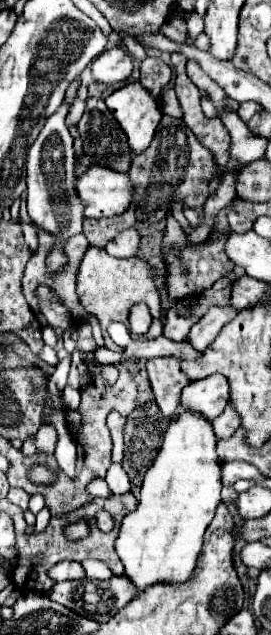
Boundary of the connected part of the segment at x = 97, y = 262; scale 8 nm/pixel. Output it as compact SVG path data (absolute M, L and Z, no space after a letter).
M89 247L85 251L85 257L81 261L79 267L79 275L77 275L77 295L81 299L81 305L99 319L101 329L103 329L103 339L105 339L105 347L111 351L121 351L119 345L115 345L107 333L107 327L113 321L121 321L123 325L129 327L129 311L135 303L145 303L153 315L153 325L151 329L141 335L141 339L157 339L159 335L163 335L163 327L159 323L159 311L161 311L161 299L159 299L159 289L155 287L155 275L153 269L147 261L139 259L139 257L131 257L131 259L117 259L111 257L105 249L97 249L97 247Z

